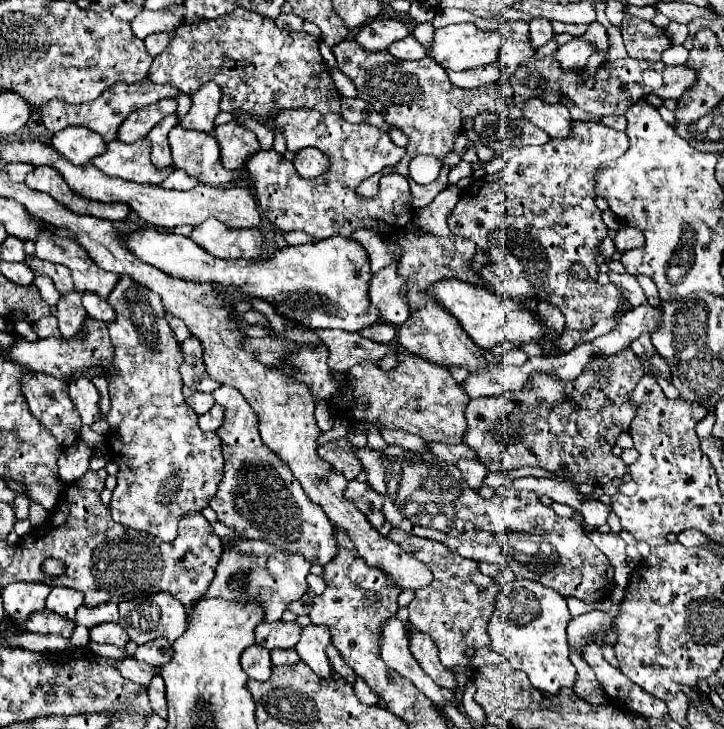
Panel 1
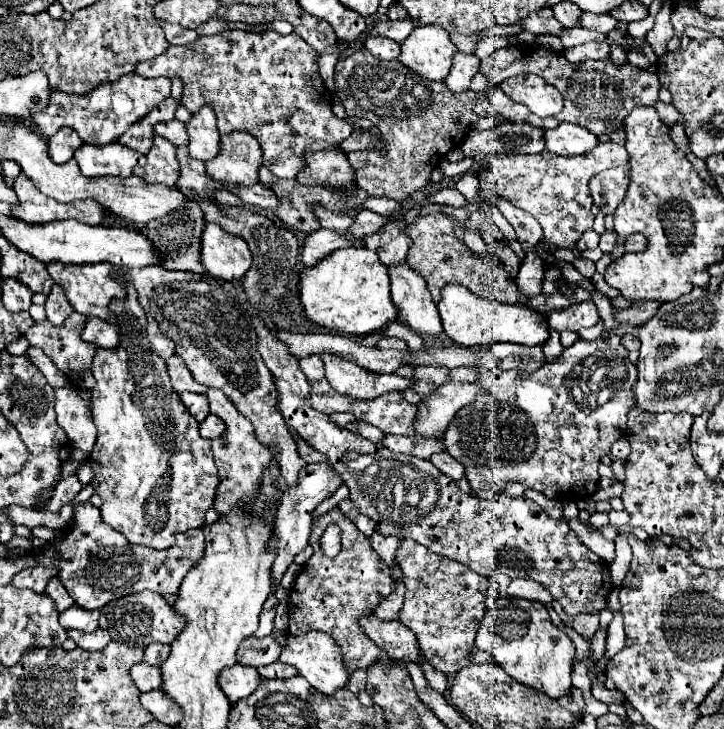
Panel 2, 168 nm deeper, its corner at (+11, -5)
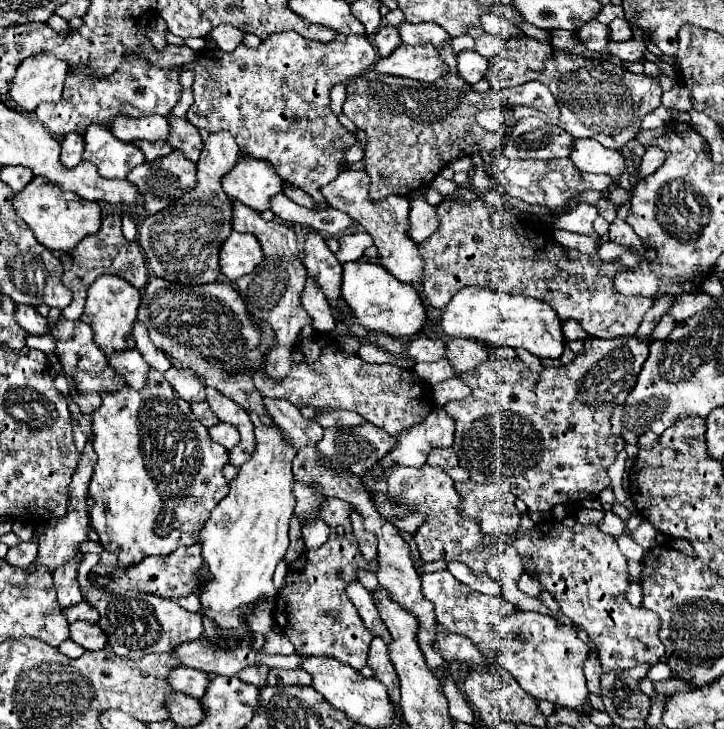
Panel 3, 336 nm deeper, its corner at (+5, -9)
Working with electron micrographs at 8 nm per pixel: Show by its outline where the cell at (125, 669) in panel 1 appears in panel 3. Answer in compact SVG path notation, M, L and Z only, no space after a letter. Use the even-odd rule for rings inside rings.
M178 667L178 669L170 671L168 683L174 691L182 691L186 695L202 699L206 693L206 687L210 683L210 675L206 671L198 671L198 669L190 669L190 667Z

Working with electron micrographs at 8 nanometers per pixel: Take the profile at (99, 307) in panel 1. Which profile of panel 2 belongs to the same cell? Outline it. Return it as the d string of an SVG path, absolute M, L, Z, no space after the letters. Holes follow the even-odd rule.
M86 317L84 329L82 329L82 339L88 343L94 343L98 347L116 347L118 335L116 335L116 325L108 323L98 317Z

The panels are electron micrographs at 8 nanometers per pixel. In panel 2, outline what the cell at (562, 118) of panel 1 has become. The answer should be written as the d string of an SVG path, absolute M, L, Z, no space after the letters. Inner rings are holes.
M560 123L554 129L544 129L546 151L556 155L582 155L596 145L596 135L572 123Z

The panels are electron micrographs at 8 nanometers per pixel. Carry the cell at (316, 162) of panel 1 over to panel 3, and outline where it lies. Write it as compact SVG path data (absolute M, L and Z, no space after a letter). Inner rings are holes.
M342 171L332 183L328 183L322 189L322 195L326 197L328 205L350 215L354 221L362 223L362 227L372 235L374 245L380 251L380 259L382 265L402 283L422 283L422 257L418 253L416 243L412 243L410 235L408 235L408 213L410 213L410 203L406 197L398 197L398 195L390 195L384 199L384 205L378 205L376 201L370 201L368 197L368 187L370 187L370 179L366 171Z

